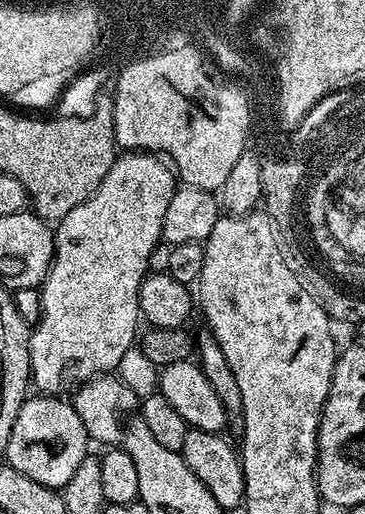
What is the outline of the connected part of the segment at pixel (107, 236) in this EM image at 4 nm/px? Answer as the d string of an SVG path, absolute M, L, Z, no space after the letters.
M122 152L93 196L57 219L54 259L40 287L41 317L30 331L30 376L33 389L38 389L35 391L62 396L77 390L83 382L117 371L124 352L135 345L140 334L138 289L149 271L149 256L162 242L164 212L168 212L175 189L175 171L159 155Z

